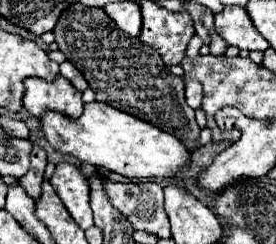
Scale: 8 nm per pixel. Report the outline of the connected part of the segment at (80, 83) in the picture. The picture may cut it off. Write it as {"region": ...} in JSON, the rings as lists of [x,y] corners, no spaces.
{"region":[[[64,61],[62,65],[60,65],[60,75],[62,77],[66,77],[78,91],[84,91],[84,89],[88,89],[88,83],[86,83],[86,79],[82,77],[82,73],[70,63],[70,61]]]}

